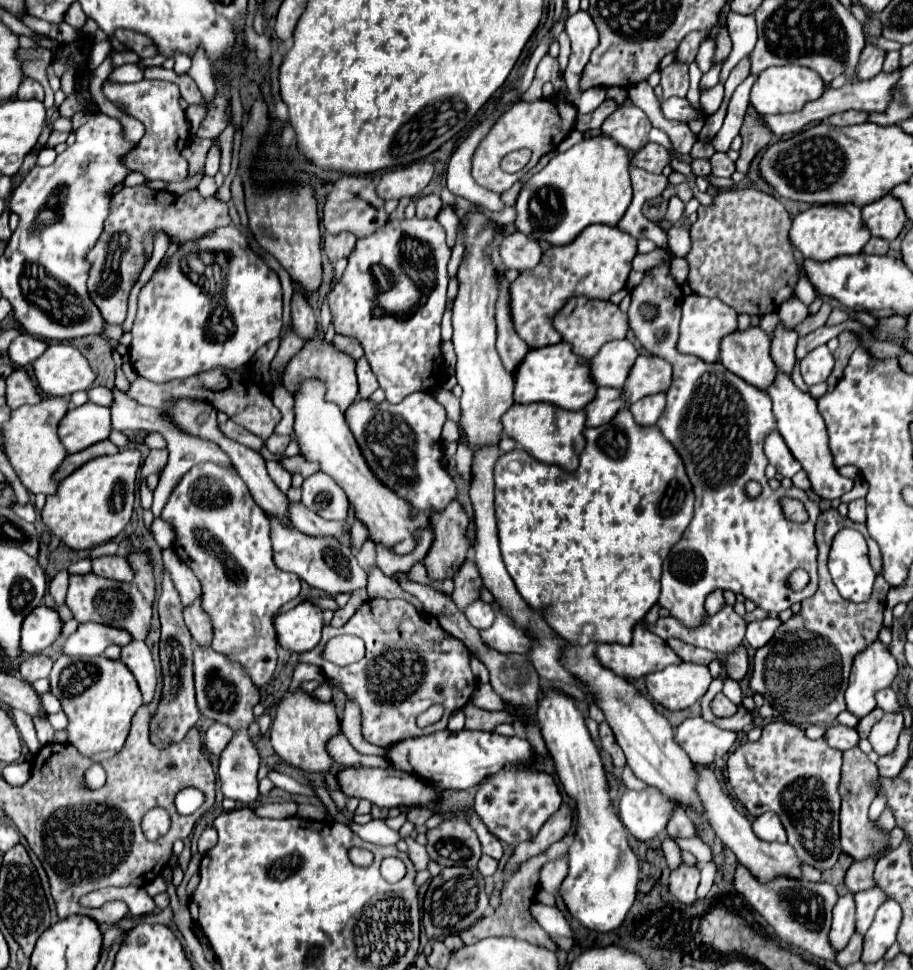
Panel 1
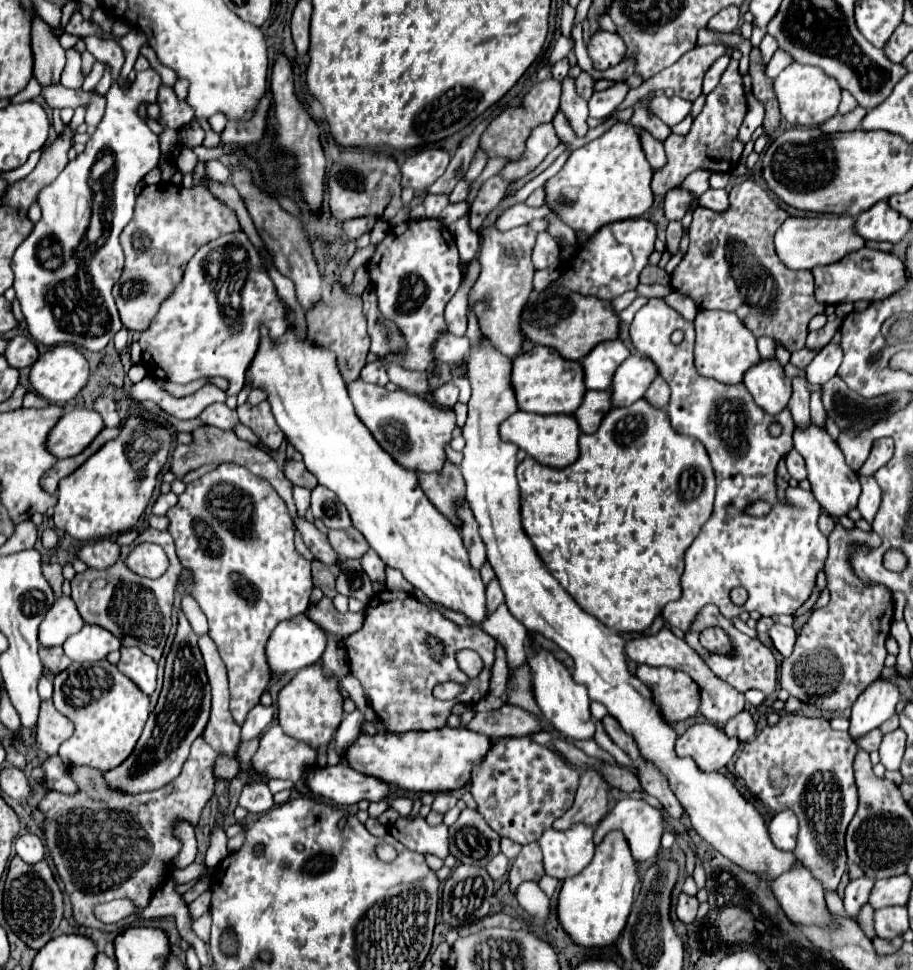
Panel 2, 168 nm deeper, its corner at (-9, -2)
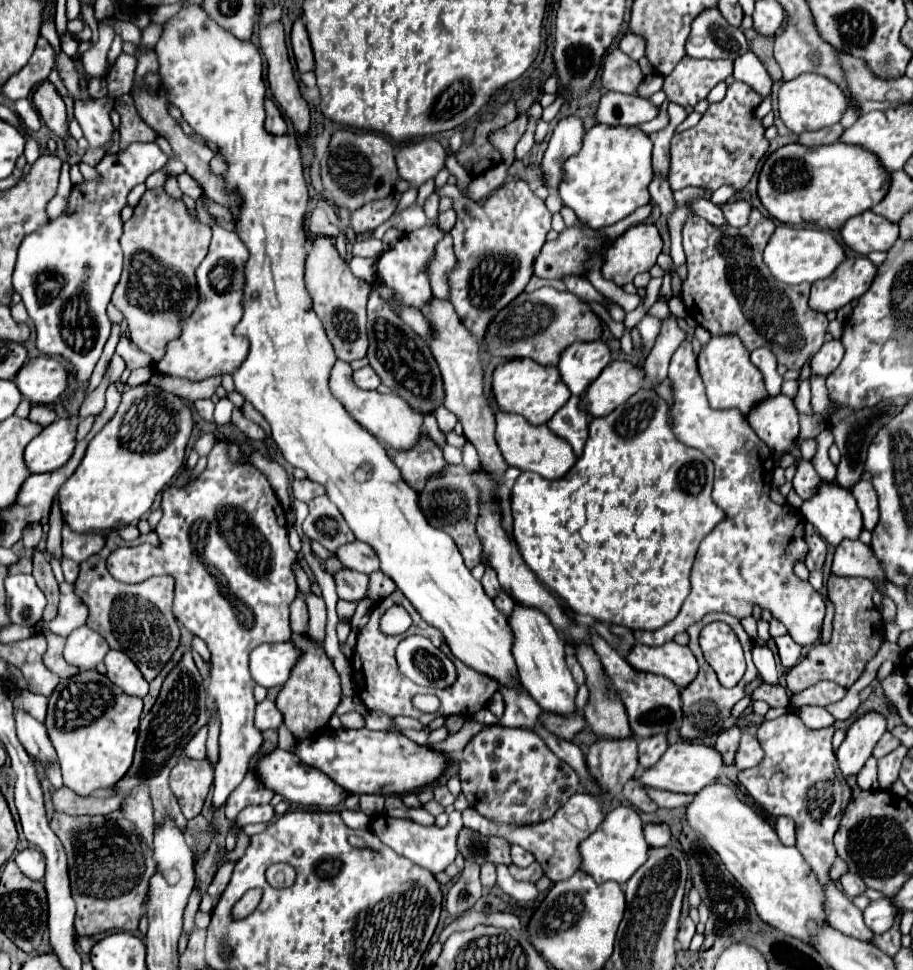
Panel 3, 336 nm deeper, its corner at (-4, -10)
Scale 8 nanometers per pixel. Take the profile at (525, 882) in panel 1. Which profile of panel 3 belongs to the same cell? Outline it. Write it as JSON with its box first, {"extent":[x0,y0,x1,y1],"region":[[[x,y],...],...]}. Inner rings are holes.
{"extent":[508,862,542,882],"region":[[[532,862],[532,866],[518,868],[518,866],[508,866],[512,878],[524,880],[524,882],[538,882],[542,878],[542,866],[538,862]]]}

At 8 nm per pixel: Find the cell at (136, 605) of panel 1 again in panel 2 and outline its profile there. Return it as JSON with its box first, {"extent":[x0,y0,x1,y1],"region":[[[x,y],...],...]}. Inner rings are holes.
{"extent":[71,528,183,662],"region":[[[147,528],[131,544],[131,548],[139,542],[155,542],[155,544],[163,546],[163,550],[169,558],[169,568],[161,578],[151,580],[151,578],[143,578],[143,576],[133,574],[125,566],[125,556],[129,554],[129,548],[123,548],[119,560],[113,566],[109,566],[105,570],[87,568],[85,572],[75,574],[75,578],[71,580],[71,588],[73,588],[73,600],[77,602],[79,614],[87,624],[103,626],[105,630],[115,634],[123,646],[137,646],[141,652],[145,652],[155,662],[159,662],[165,642],[167,642],[167,636],[169,636],[169,630],[171,630],[175,584],[181,576],[183,566],[175,554],[175,544],[173,544],[173,538],[167,530],[159,532],[155,528]]]}

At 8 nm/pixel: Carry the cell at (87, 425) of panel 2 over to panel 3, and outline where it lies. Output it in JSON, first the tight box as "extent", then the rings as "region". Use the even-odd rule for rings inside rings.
{"extent":[26,418,78,474],"region":[[[60,418],[48,424],[28,446],[26,446],[26,464],[32,474],[58,470],[72,458],[76,446],[76,428],[78,418]]]}

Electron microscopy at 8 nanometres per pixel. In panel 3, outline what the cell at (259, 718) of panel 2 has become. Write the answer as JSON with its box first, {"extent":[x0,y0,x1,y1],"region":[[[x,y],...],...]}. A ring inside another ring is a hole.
{"extent":[254,700,282,732],"region":[[[264,700],[256,706],[256,718],[254,718],[254,726],[260,732],[266,732],[270,728],[278,728],[282,724],[282,714],[278,712],[276,704],[272,700]]]}

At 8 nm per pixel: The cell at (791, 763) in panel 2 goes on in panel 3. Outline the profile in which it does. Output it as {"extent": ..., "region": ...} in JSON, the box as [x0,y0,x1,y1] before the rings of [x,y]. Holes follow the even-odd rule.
{"extent":[738,714,874,942],"region":[[[794,714],[766,720],[756,734],[764,750],[764,758],[760,766],[738,772],[738,782],[768,814],[788,816],[796,822],[796,848],[812,866],[812,872],[824,886],[824,912],[828,924],[848,936],[872,942],[874,932],[870,932],[870,928],[864,924],[862,912],[852,904],[850,898],[844,896],[844,892],[838,890],[838,886],[830,878],[832,862],[838,856],[834,848],[834,834],[850,802],[850,788],[838,768],[832,748],[832,734],[832,726],[812,730],[806,728]]]}

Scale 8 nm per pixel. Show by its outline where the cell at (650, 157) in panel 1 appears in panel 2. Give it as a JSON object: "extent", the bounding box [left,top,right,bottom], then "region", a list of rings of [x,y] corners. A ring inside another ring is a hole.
{"extent":[651,60,747,196],"region":[[[731,60],[729,68],[721,76],[719,86],[707,96],[705,108],[693,120],[689,134],[685,134],[685,136],[671,134],[665,140],[665,152],[667,152],[669,162],[667,162],[665,170],[655,172],[653,182],[651,182],[653,192],[659,196],[665,196],[671,188],[681,184],[695,170],[711,170],[711,172],[721,172],[721,174],[731,172],[739,164],[739,158],[741,158],[743,146],[745,146],[739,140],[739,128],[743,124],[745,114],[747,114],[747,100],[745,100],[745,92],[743,92],[741,74],[739,74],[739,62]]]}

